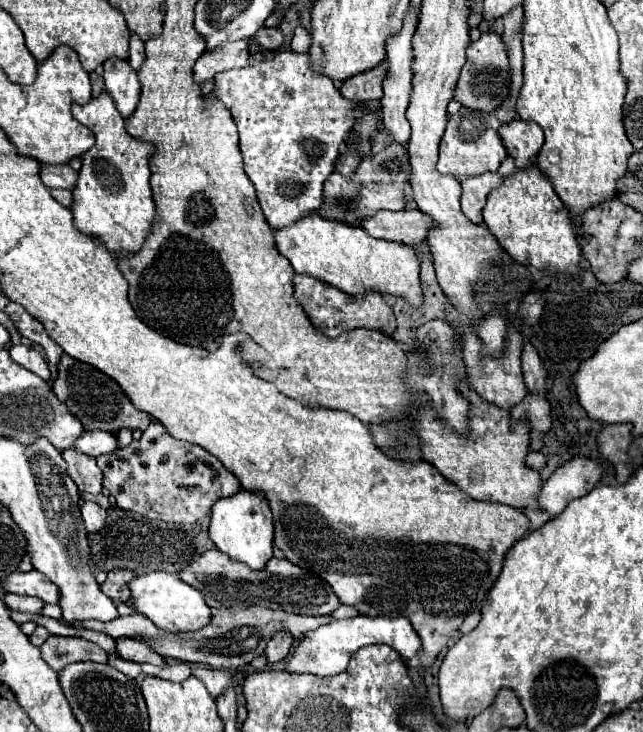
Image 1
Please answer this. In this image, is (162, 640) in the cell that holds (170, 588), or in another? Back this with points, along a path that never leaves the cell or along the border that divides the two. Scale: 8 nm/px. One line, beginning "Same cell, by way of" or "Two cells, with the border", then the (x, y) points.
Two cells, with the border (135, 612), (148, 617), (160, 629), (165, 629), (174, 634), (184, 631), (199, 631), (202, 627), (206, 627), (211, 621), (211, 608)

